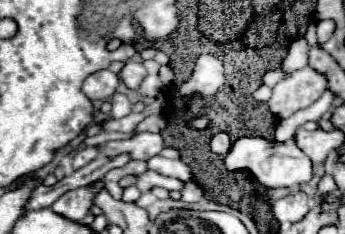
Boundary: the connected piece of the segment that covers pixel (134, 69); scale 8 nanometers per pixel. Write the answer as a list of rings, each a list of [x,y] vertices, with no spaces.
[[[127,61],[127,65],[123,67],[123,71],[119,73],[119,77],[123,79],[123,83],[129,89],[137,89],[139,83],[147,77],[147,69],[143,67],[141,61]]]

